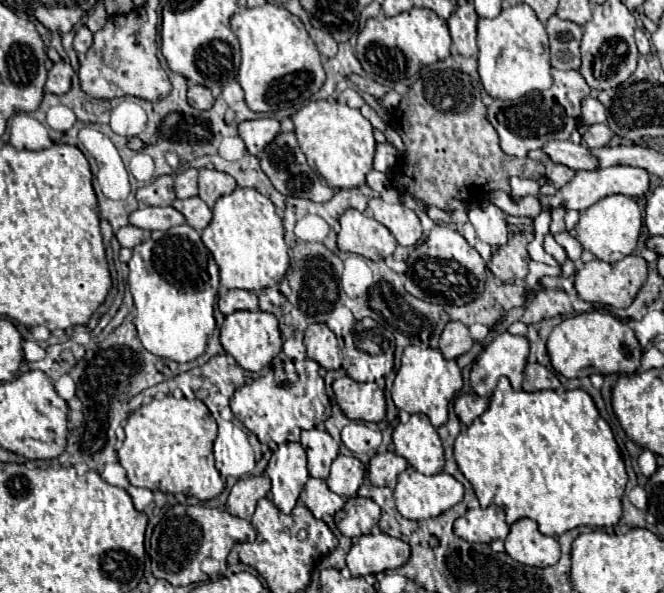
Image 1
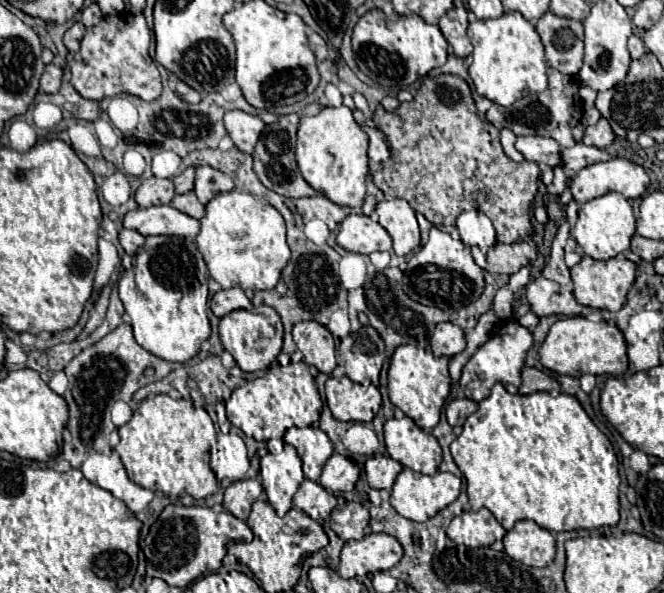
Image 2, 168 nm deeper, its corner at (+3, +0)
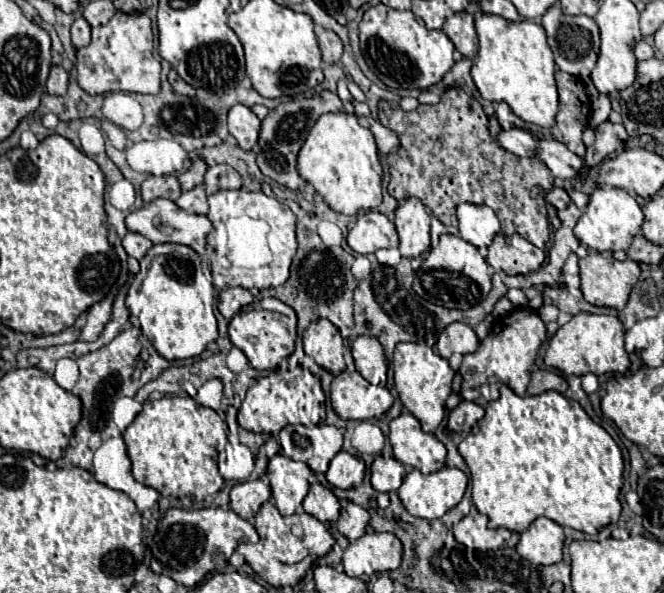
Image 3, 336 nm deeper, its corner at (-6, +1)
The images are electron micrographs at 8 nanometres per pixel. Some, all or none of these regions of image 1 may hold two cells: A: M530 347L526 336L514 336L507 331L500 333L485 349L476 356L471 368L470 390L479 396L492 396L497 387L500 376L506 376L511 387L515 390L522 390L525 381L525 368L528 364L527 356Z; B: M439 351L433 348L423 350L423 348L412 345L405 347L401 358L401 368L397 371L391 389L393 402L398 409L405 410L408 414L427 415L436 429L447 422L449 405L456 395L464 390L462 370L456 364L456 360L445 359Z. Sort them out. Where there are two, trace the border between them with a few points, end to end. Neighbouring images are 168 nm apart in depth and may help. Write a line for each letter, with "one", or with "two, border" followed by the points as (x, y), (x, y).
A: one
B: one

